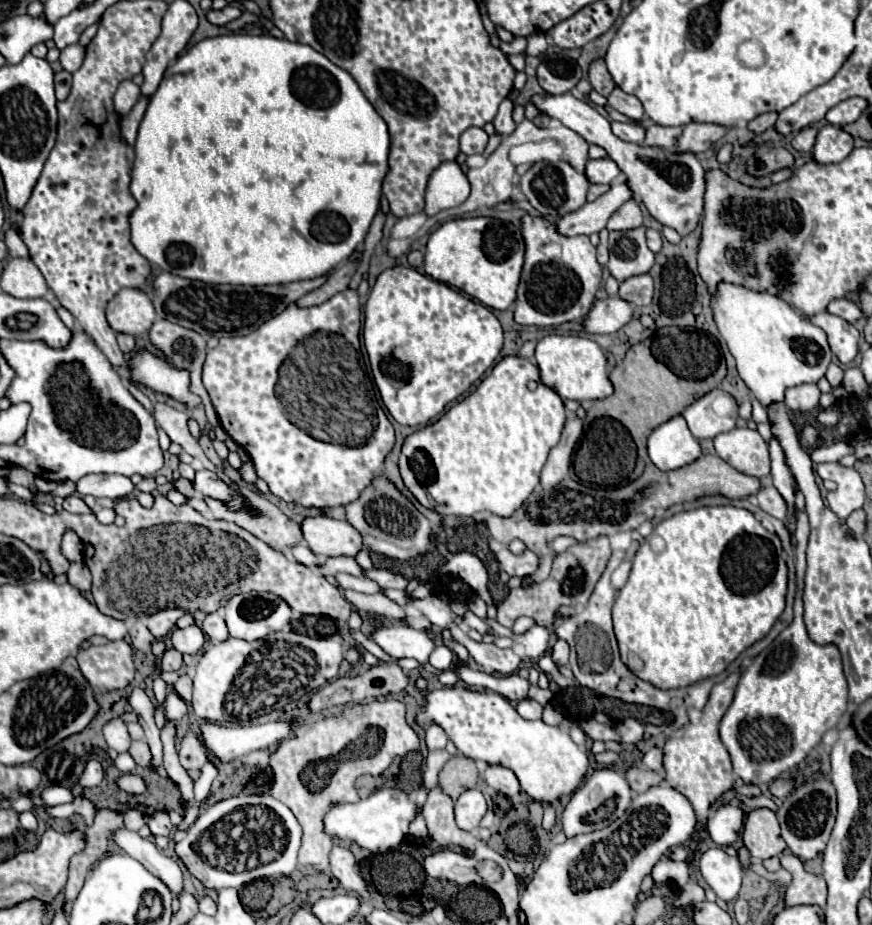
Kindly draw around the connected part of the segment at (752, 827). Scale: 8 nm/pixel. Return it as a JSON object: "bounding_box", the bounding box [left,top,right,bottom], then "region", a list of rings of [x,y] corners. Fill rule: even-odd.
{"bounding_box":[743,809,785,859],"region":[[[755,809],[745,819],[743,843],[757,859],[771,859],[785,851],[785,841],[779,835],[779,823],[773,811]]]}

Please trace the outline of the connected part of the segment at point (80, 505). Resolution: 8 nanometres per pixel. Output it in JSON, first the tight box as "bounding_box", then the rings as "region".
{"bounding_box":[63,493,91,513],"region":[[[77,493],[63,499],[63,509],[69,513],[91,513],[89,507],[83,503],[83,499]]]}

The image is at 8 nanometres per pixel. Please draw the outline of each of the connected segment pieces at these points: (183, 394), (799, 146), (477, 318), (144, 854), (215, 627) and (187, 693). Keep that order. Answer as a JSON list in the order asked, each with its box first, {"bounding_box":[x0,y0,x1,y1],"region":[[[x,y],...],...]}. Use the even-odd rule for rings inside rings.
[{"bounding_box":[131,351,201,407],"region":[[[137,351],[131,357],[131,373],[133,381],[165,393],[179,403],[187,403],[189,407],[201,403],[201,399],[189,391],[189,373],[171,367],[163,357],[155,357],[147,351]]]},{"bounding_box":[791,127,817,151],"region":[[[805,127],[805,129],[801,129],[795,137],[793,137],[793,141],[791,141],[791,145],[797,149],[797,151],[811,151],[813,149],[813,145],[815,145],[815,137],[817,137],[817,129],[815,127]]]},{"bounding_box":[363,267,503,427],"region":[[[391,267],[379,277],[365,305],[363,343],[369,355],[373,379],[391,417],[409,427],[429,425],[443,413],[445,405],[463,395],[495,363],[503,347],[503,329],[497,317],[445,283],[433,281],[411,267]]]},{"bounding_box":[111,827,183,893],"region":[[[127,827],[115,829],[111,833],[111,841],[121,851],[125,851],[133,859],[137,859],[155,877],[159,877],[173,893],[179,893],[183,889],[183,877],[181,877],[179,865],[171,857],[167,857],[165,853],[161,853],[155,847],[153,841],[141,837],[137,831],[129,831]]]},{"bounding_box":[203,613,229,643],"region":[[[209,613],[209,615],[205,617],[205,621],[203,621],[203,631],[205,631],[205,635],[207,635],[211,641],[215,641],[215,643],[221,643],[221,641],[225,641],[225,639],[229,637],[227,625],[225,625],[225,621],[223,621],[223,617],[221,617],[219,613]]]},{"bounding_box":[175,675,191,703],"region":[[[187,675],[179,677],[179,681],[175,683],[175,691],[179,693],[179,697],[185,701],[185,703],[191,703],[191,679]]]}]

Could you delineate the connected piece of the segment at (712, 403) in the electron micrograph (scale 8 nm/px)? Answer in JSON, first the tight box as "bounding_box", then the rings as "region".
{"bounding_box":[681,389,737,441],"region":[[[713,389],[695,403],[691,403],[681,415],[697,441],[713,439],[719,433],[731,431],[735,427],[737,403],[729,393]]]}

